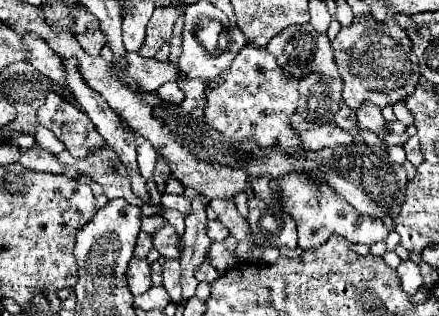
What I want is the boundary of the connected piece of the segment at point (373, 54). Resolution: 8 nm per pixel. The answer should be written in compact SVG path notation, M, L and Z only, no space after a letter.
M375 20L355 22L339 30L331 48L343 80L343 100L351 110L365 102L385 108L387 104L405 100L405 96L413 94L417 88L421 76L417 72L417 58L411 50L411 38L401 26L389 26Z

